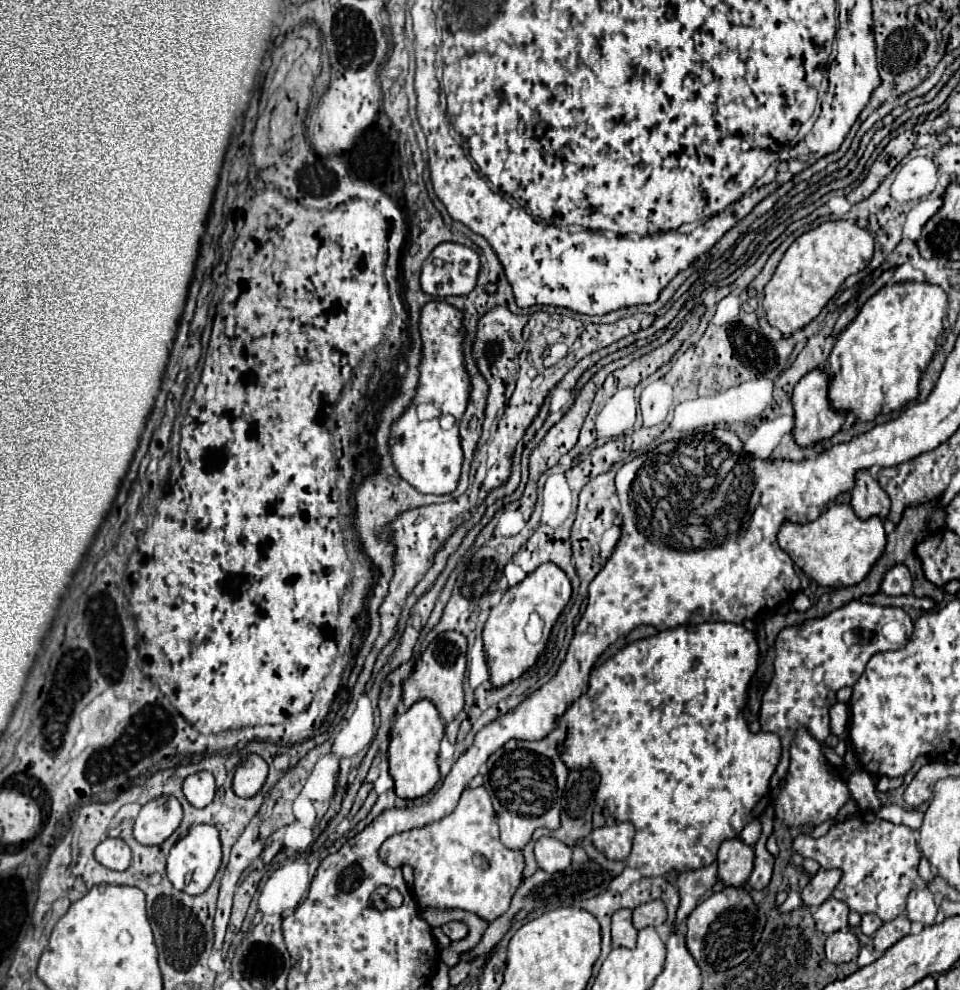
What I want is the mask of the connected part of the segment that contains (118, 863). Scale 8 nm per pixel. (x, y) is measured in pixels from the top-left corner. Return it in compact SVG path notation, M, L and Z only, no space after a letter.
M107 837L95 849L95 859L113 871L125 871L131 863L131 849L125 841Z

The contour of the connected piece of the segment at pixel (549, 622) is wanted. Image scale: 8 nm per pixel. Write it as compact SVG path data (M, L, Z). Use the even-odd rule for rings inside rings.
M543 563L537 567L537 571L529 573L519 585L507 589L501 597L501 601L491 609L489 619L483 625L483 647L485 647L485 657L487 657L487 667L491 675L491 683L495 689L505 687L507 683L519 679L525 671L529 671L537 659L543 655L545 645L549 641L551 629L555 621L559 619L561 611L571 599L571 583L567 575L553 563ZM537 613L545 627L543 627L543 639L537 645L531 645L525 637L525 625L529 621L529 615Z

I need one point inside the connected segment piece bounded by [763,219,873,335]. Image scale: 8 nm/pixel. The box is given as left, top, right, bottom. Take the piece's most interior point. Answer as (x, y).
(811, 272)

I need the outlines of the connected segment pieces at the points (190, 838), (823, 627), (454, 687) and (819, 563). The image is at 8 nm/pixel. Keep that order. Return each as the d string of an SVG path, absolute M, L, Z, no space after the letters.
M193 825L189 833L177 841L167 857L167 877L175 889L187 895L201 895L207 891L215 873L221 867L221 841L219 831L213 825Z
M861 601L847 603L845 607L829 613L821 619L811 619L801 627L787 627L779 633L775 641L774 675L769 689L763 695L759 723L761 731L777 733L783 745L781 761L771 777L771 787L775 789L789 769L789 745L797 729L805 727L811 737L825 741L831 733L829 729L829 709L837 701L835 693L841 687L853 687L865 663L883 651L899 649L899 645L889 643L881 629L889 621L905 623L907 637L913 633L911 617L899 607L877 607Z
M447 631L445 635L433 639L421 657L421 665L403 683L405 707L411 707L421 699L429 699L437 707L445 723L453 721L463 711L463 677L467 663L465 653L467 653L467 639L457 631Z
M831 505L815 521L797 525L785 523L779 531L781 549L793 563L821 587L849 587L867 577L873 563L885 551L885 529L879 517L861 521L851 505Z

